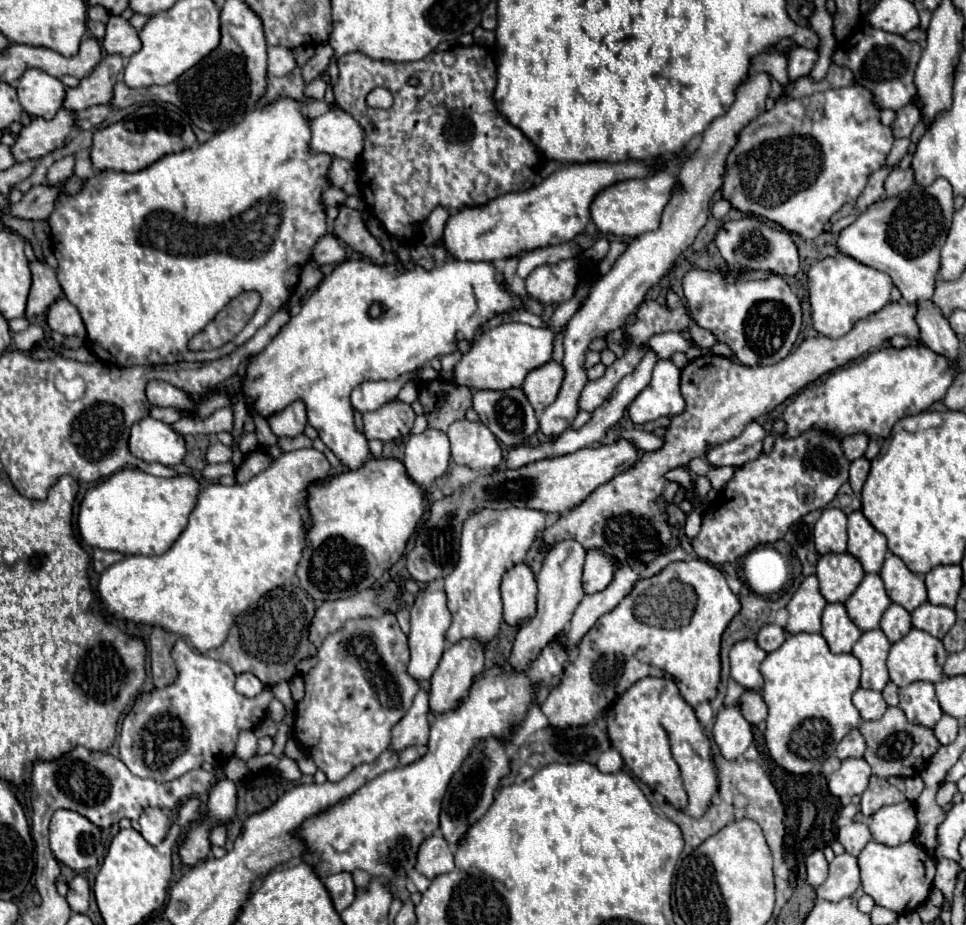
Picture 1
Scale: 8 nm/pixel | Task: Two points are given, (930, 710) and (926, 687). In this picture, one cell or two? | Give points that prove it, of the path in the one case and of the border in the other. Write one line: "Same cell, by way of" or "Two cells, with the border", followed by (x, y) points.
Same cell, by way of (932, 708), (927, 703)

